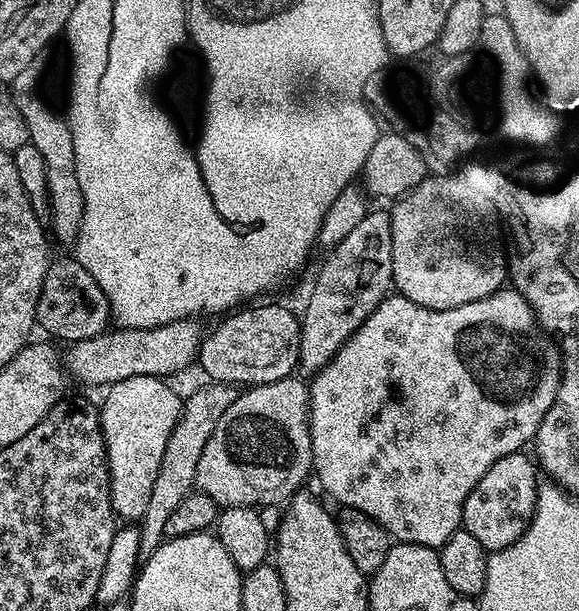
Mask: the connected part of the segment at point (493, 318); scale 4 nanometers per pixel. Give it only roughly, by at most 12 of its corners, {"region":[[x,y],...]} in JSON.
{"region":[[514,289],[389,294],[308,389],[314,479],[439,549],[562,352]]}

